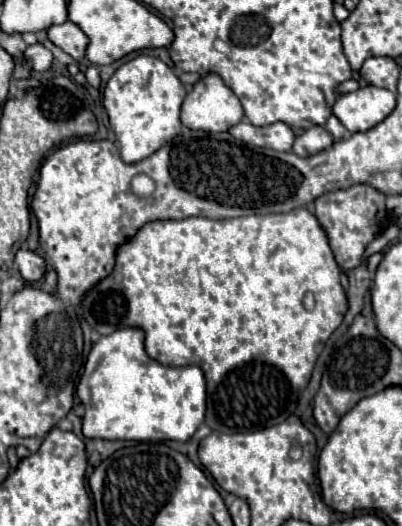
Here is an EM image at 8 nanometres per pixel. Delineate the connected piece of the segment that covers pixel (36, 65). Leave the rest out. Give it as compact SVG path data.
M43 44L27 46L27 50L25 50L23 56L25 56L27 64L29 64L35 72L45 72L45 70L49 70L51 60L53 60L53 54L51 54Z

